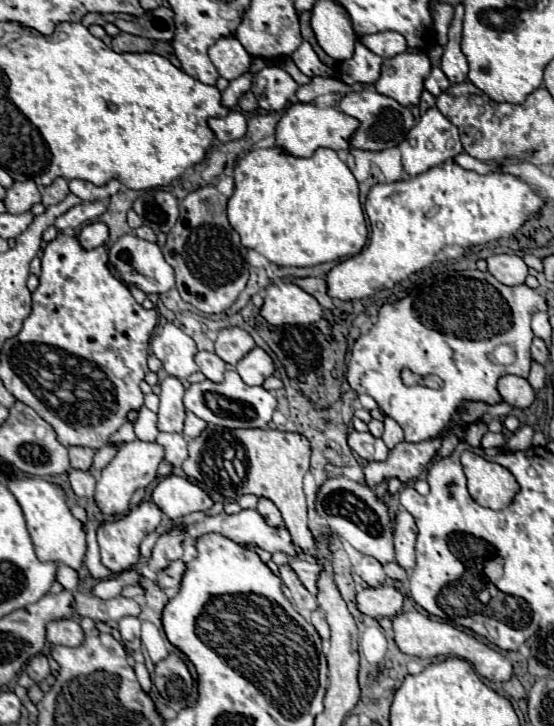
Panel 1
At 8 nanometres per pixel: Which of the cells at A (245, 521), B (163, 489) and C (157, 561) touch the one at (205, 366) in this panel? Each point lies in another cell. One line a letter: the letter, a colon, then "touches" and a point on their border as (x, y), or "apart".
A: apart
B: apart
C: apart

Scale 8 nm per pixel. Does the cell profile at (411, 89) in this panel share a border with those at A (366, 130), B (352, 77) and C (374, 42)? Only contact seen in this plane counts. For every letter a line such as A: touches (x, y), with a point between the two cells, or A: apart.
A: touches (390, 97)
B: touches (380, 72)
C: touches (395, 55)

